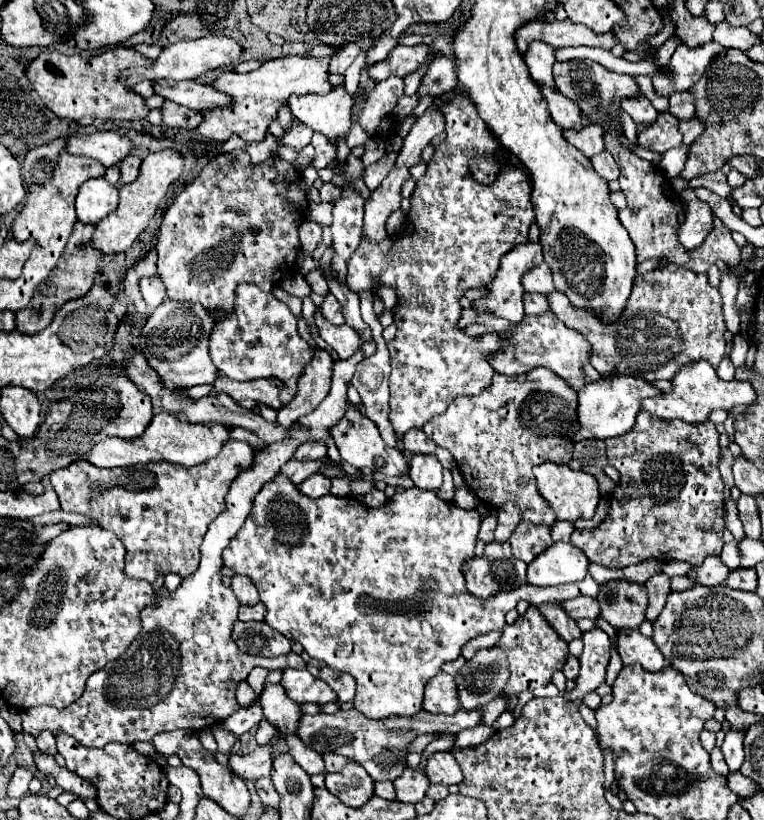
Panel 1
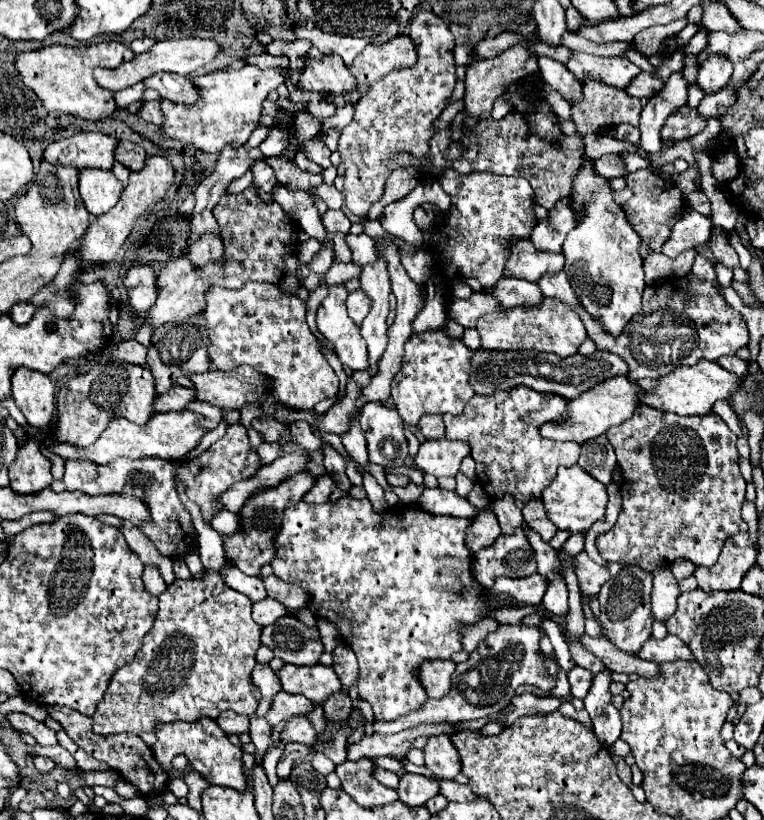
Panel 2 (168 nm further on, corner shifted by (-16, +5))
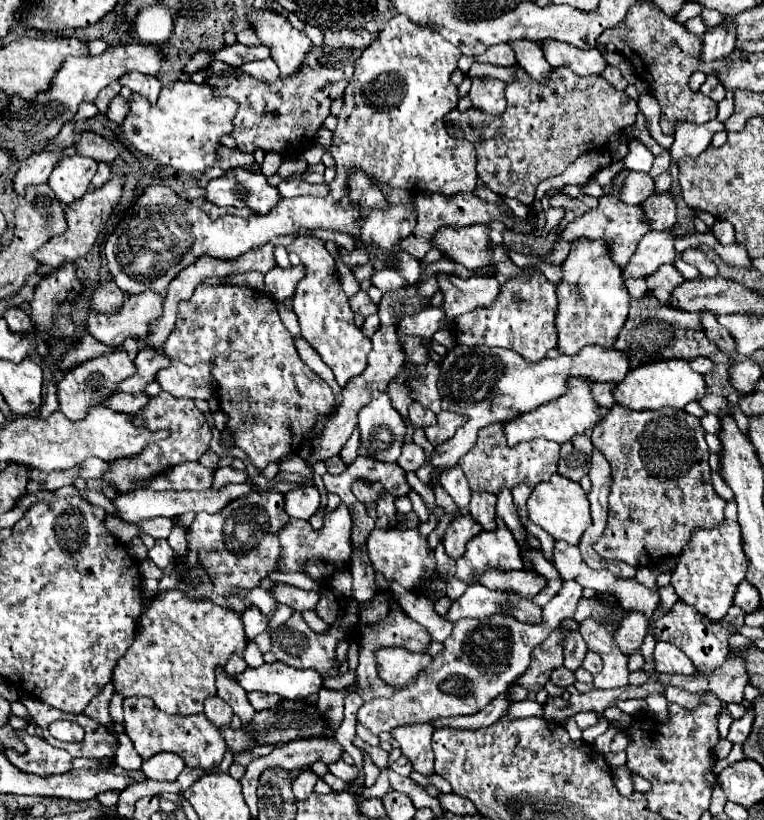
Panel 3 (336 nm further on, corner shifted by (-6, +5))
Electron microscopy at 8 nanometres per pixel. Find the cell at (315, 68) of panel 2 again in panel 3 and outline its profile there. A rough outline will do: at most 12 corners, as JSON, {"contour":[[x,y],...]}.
{"contour":[[248,8],[280,74],[294,76],[312,40],[282,14]]}

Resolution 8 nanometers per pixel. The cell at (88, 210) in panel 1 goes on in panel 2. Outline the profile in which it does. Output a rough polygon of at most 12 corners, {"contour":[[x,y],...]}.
{"contour":[[110,170],[78,172],[82,202],[94,216],[108,212],[124,186]]}

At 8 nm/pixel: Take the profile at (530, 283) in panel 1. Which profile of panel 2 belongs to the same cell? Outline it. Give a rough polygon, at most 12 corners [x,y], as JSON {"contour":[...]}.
{"contour":[[530,238],[510,240],[504,276],[536,282],[564,268],[562,254],[538,252]]}

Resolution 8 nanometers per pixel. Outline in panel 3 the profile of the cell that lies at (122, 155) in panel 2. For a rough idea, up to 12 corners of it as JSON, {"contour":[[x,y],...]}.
{"contour":[[84,132],[76,142],[80,156],[110,164],[116,146],[104,136]]}

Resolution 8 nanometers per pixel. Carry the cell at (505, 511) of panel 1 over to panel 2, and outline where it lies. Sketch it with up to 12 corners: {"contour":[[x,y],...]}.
{"contour":[[512,496],[494,500],[490,510],[504,534],[512,534],[522,520]]}

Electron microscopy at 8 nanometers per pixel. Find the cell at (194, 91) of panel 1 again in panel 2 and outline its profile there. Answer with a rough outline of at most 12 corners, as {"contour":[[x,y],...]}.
{"contour":[[162,72],[144,80],[160,98],[188,104],[196,100],[192,80]]}

